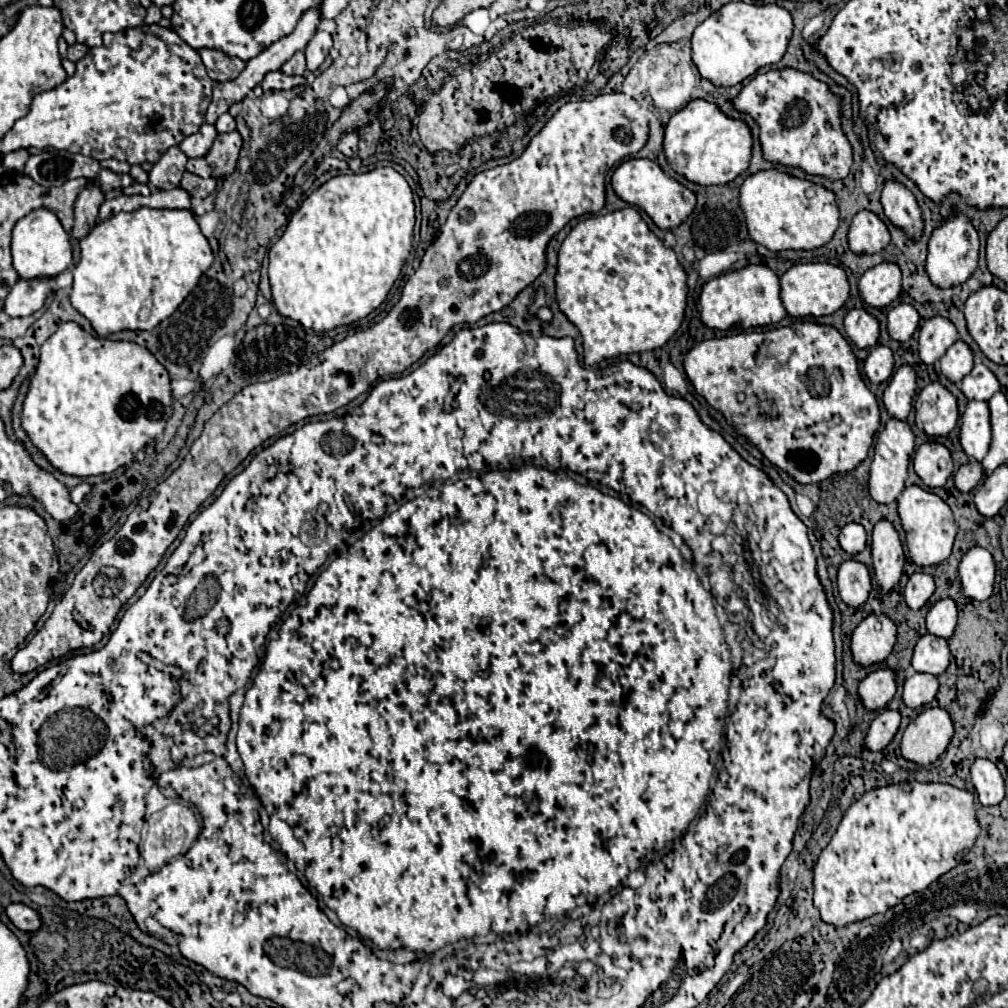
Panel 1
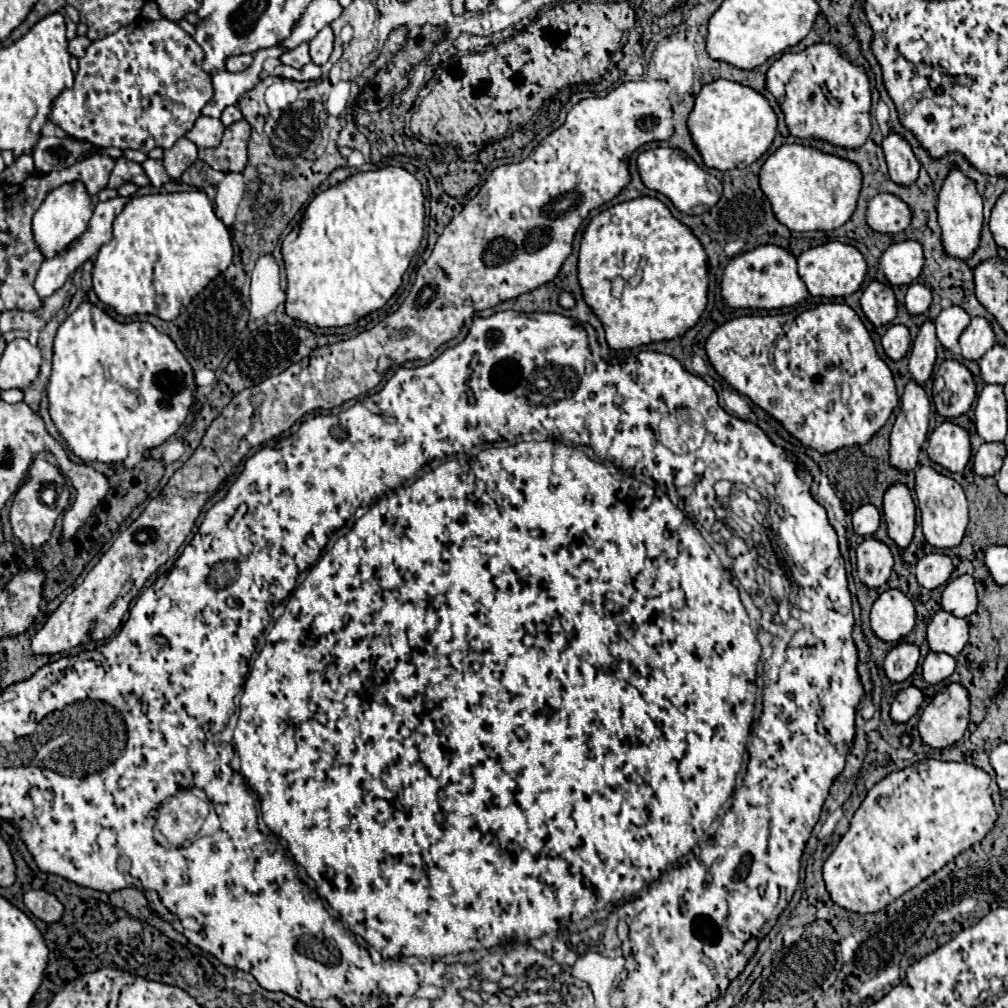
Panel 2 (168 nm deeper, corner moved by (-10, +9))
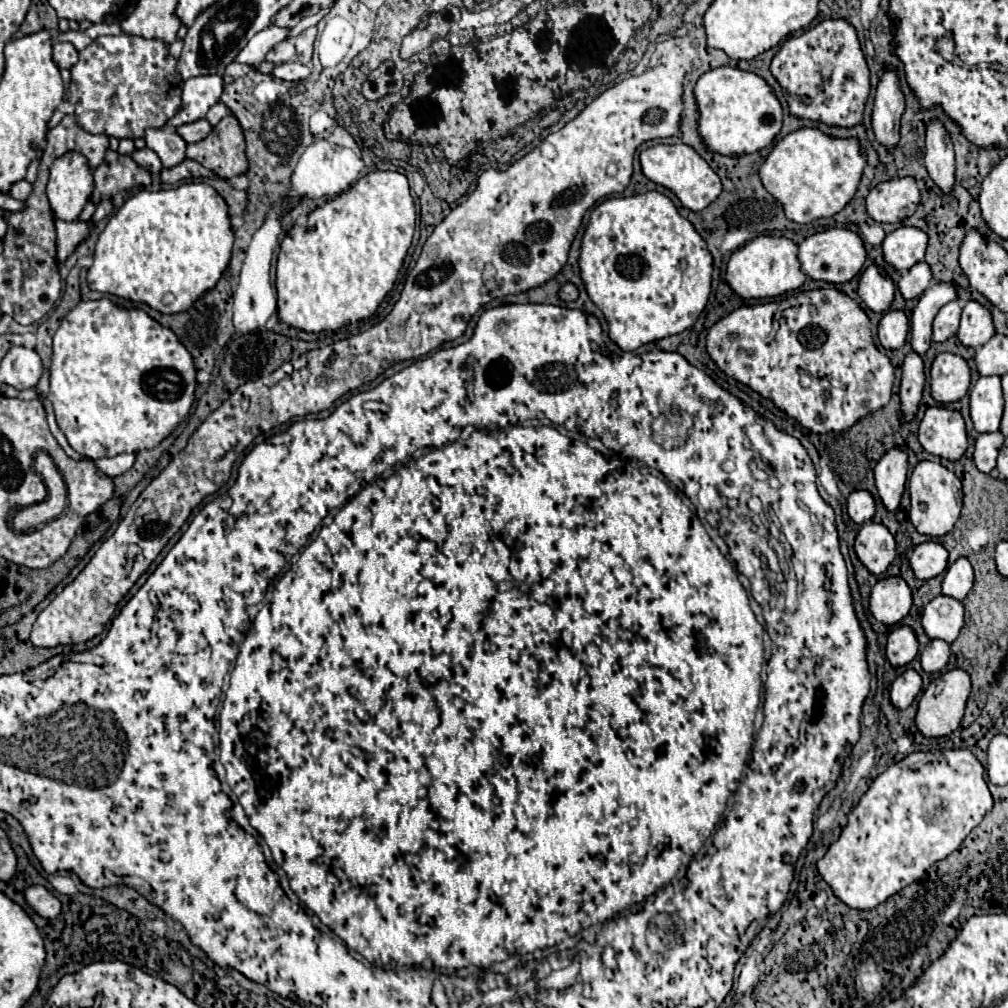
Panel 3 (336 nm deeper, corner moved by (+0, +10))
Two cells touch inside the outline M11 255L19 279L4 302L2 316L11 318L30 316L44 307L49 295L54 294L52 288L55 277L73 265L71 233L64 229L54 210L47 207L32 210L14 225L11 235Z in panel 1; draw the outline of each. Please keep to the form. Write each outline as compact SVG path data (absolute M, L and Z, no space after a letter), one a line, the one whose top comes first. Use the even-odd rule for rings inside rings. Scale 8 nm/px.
M43 207L28 213L18 220L11 235L11 255L14 270L19 279L30 280L38 277L56 277L73 265L71 233L68 233L57 212Z
M38 277L38 279L18 279L18 283L10 290L2 316L24 317L34 314L45 306L49 295L53 293L55 277Z

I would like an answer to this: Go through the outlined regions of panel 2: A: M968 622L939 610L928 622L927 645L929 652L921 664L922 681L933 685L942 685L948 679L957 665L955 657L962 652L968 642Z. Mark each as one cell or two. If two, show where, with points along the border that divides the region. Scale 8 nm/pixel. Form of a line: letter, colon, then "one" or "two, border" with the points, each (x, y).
A: two, border (929, 652), (945, 652), (954, 658)

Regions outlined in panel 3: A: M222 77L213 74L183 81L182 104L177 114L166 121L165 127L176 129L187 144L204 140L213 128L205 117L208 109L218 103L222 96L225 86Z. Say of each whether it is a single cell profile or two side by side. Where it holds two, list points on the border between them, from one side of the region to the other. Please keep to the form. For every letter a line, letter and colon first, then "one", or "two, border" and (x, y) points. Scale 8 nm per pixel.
A: two, border (204, 118), (183, 123), (175, 128)

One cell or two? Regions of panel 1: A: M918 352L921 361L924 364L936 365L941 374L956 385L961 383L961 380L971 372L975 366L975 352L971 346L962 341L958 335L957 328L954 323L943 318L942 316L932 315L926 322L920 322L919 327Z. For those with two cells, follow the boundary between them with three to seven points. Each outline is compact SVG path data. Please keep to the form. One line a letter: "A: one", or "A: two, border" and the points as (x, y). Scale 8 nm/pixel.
A: two, border (960, 338), (941, 356), (937, 366)

